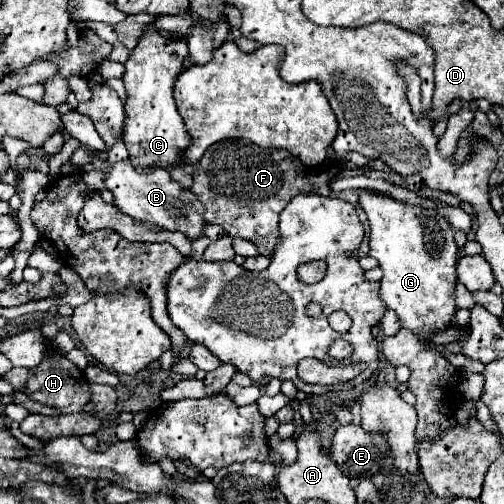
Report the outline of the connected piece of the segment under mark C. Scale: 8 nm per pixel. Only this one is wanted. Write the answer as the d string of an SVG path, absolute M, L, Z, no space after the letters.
M190 12L180 16L158 16L150 30L138 40L138 46L130 54L126 62L124 86L128 98L124 102L124 142L130 152L130 162L136 170L150 172L150 168L176 168L184 166L184 150L190 146L190 134L186 132L186 124L176 110L172 88L174 80L184 68L186 58L186 40L174 38L172 34L186 32L192 26Z

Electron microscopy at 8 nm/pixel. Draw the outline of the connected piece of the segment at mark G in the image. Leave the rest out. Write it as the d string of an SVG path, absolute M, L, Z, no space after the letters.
M372 192L360 194L360 206L364 208L370 220L370 256L380 262L384 272L380 296L386 302L386 308L396 312L402 326L416 334L420 340L428 342L432 334L452 326L456 314L454 290L456 290L456 264L458 264L458 246L454 242L454 232L444 216L438 216L434 210L412 206L390 196L380 196Z

